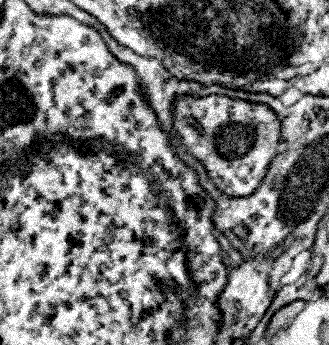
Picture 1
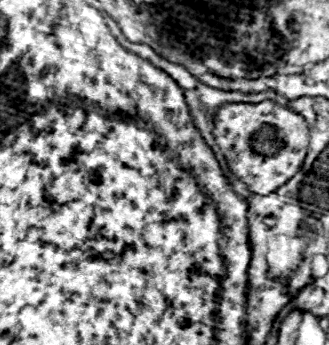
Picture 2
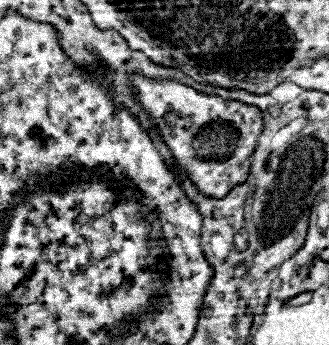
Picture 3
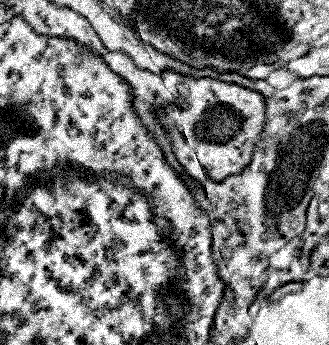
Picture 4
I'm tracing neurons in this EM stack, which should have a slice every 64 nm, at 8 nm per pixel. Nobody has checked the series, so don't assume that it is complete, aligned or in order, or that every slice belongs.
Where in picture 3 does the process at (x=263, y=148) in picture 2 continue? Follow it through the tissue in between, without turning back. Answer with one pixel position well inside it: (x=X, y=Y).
(x=214, y=138)

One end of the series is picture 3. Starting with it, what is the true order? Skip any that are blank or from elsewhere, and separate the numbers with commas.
3, 4, 1, 2

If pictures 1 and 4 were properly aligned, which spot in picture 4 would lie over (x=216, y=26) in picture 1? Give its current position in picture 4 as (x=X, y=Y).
(x=211, y=10)

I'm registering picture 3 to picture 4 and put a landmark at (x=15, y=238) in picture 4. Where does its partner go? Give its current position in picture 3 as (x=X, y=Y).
(x=10, y=222)

